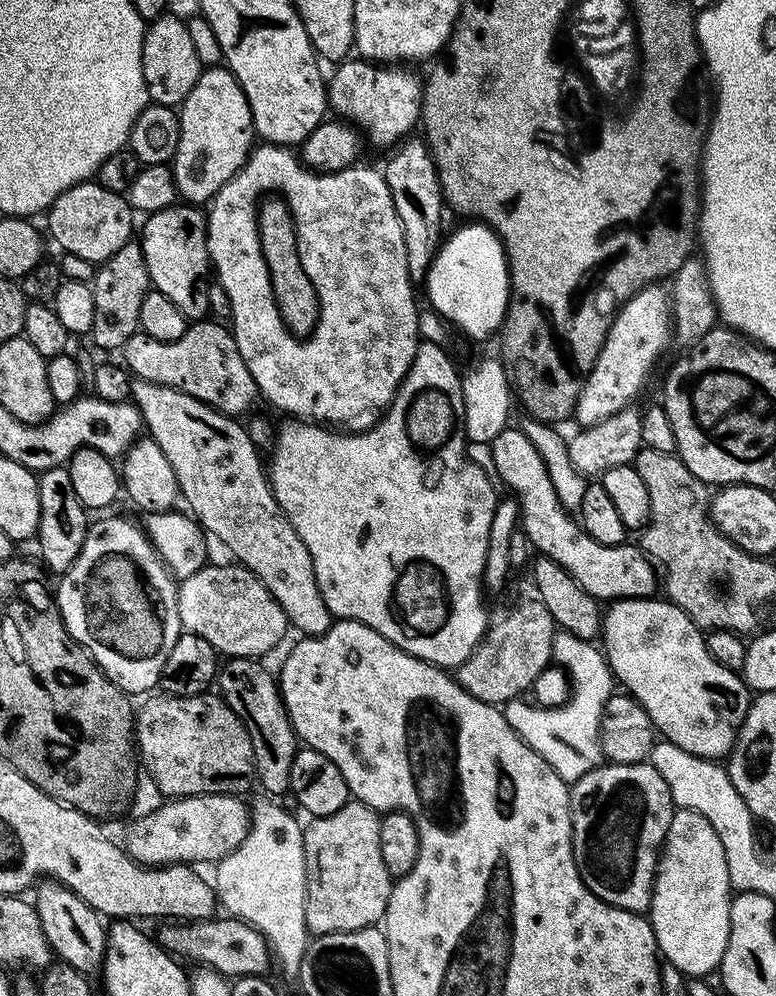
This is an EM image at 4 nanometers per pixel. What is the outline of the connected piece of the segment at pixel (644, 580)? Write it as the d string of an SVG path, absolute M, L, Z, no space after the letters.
M509 426L500 431L492 440L490 450L495 477L514 492L512 494L520 505L522 531L537 553L558 562L588 594L599 600L647 599L655 593L655 588L657 591L657 571L637 545L634 547L630 542L619 546L602 545L585 533L565 511L541 455L519 427Z

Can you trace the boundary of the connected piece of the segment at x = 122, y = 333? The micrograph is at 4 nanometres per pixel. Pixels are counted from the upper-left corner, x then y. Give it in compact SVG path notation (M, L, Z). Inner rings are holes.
M129 242L95 269L96 277L91 277L94 294L94 326L90 339L100 348L123 349L125 342L140 328L142 298L150 290L146 258L139 243Z

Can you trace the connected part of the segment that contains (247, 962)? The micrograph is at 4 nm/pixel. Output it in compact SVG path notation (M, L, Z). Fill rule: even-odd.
M222 916L198 921L172 920L163 924L166 925L156 933L156 938L165 951L181 959L188 958L194 960L193 963L213 968L226 977L265 975L269 966L272 966L268 940L244 920Z

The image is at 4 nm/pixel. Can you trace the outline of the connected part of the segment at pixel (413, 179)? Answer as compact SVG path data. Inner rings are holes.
M409 137L401 141L393 151L395 152L385 168L382 168L382 175L402 224L408 277L414 284L420 284L427 279L428 271L442 243L440 234L444 188L439 182L435 162L423 139Z

